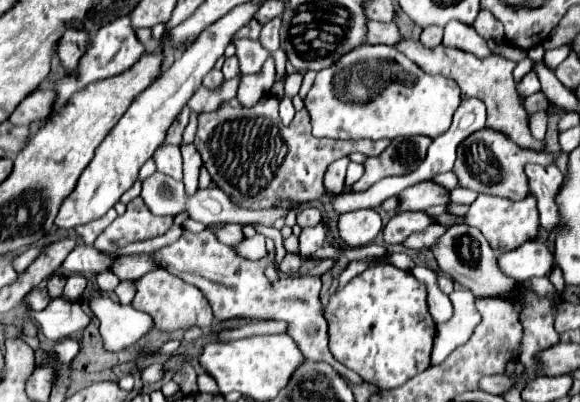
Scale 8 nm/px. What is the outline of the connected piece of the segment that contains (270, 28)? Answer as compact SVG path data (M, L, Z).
M279 16L263 26L259 42L265 46L265 50L273 52L273 50L279 48L279 28L281 28L281 18Z

